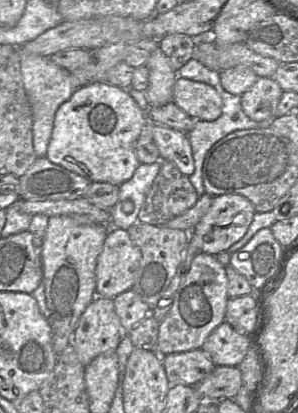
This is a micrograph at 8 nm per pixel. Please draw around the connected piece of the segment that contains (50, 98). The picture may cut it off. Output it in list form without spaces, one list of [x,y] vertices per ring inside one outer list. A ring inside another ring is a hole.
[[[36,54],[22,55],[21,74],[25,93],[33,116],[33,147],[37,157],[45,157],[52,135],[57,109],[74,94],[71,72],[55,64],[50,57]]]

